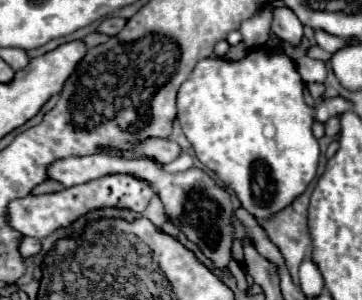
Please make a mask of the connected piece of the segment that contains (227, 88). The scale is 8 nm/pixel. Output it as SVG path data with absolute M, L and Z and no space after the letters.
M259 47L241 61L201 59L177 93L177 119L203 167L233 189L241 207L255 219L271 219L289 207L315 177L319 145L311 133L313 107L303 103L303 79L285 53Z

